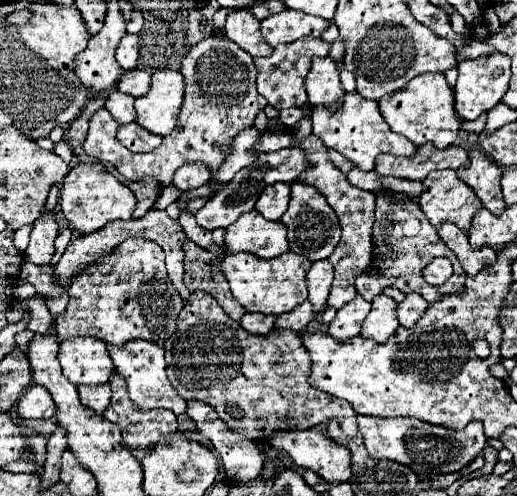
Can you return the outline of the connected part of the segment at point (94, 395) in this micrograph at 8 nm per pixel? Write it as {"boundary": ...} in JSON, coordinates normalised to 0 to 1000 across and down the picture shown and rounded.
{"boundary":[[[153,776],[153,800],[157,800],[157,813],[168,817],[172,825],[180,825],[184,833],[199,837],[199,825],[211,821],[211,804],[215,804],[215,780],[211,776],[184,776],[184,780],[172,780],[172,776]]]}

